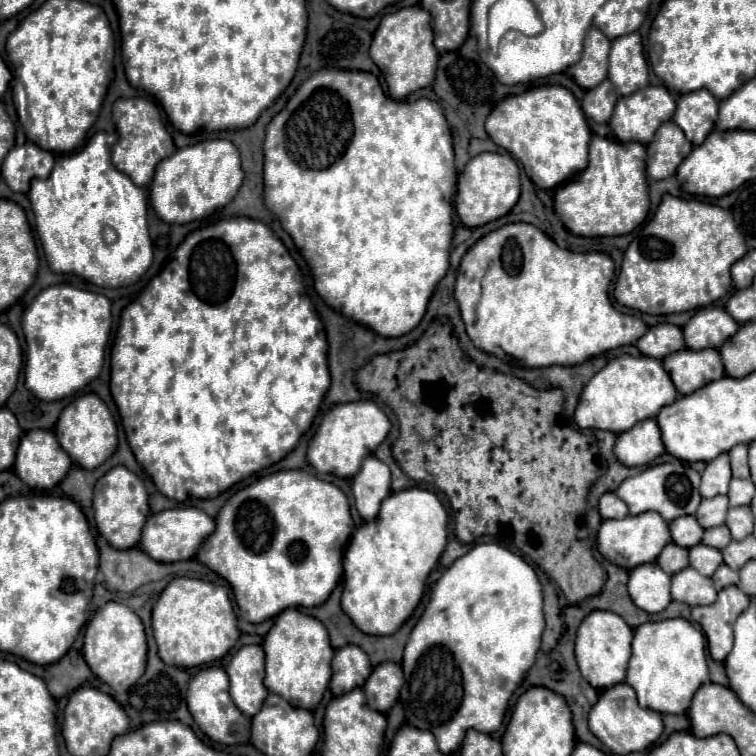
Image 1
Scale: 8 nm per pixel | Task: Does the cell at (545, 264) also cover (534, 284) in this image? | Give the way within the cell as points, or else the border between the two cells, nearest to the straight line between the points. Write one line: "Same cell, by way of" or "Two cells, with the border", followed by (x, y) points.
Same cell, by way of (537, 269)

